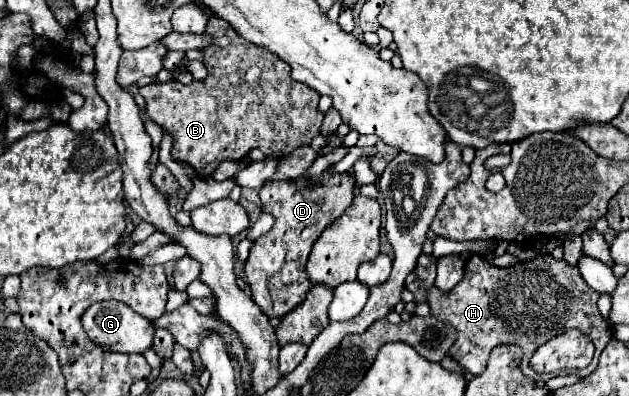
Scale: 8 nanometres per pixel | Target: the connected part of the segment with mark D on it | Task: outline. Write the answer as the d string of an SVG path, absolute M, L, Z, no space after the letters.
M323 170L317 178L311 180L305 180L305 176L291 180L271 180L261 188L261 208L265 214L275 218L275 224L267 234L253 242L245 262L245 280L251 286L255 304L263 310L265 316L281 318L303 302L313 286L305 272L311 246L321 236L321 232L347 210L355 198L353 190L353 172L337 174L331 170Z

